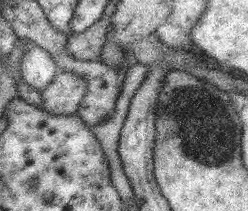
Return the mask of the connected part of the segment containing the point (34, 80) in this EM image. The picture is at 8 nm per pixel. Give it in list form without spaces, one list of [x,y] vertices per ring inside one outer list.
[[[27,40],[22,55],[19,65],[21,79],[38,91],[45,89],[58,74],[57,65],[53,62],[50,53]]]

